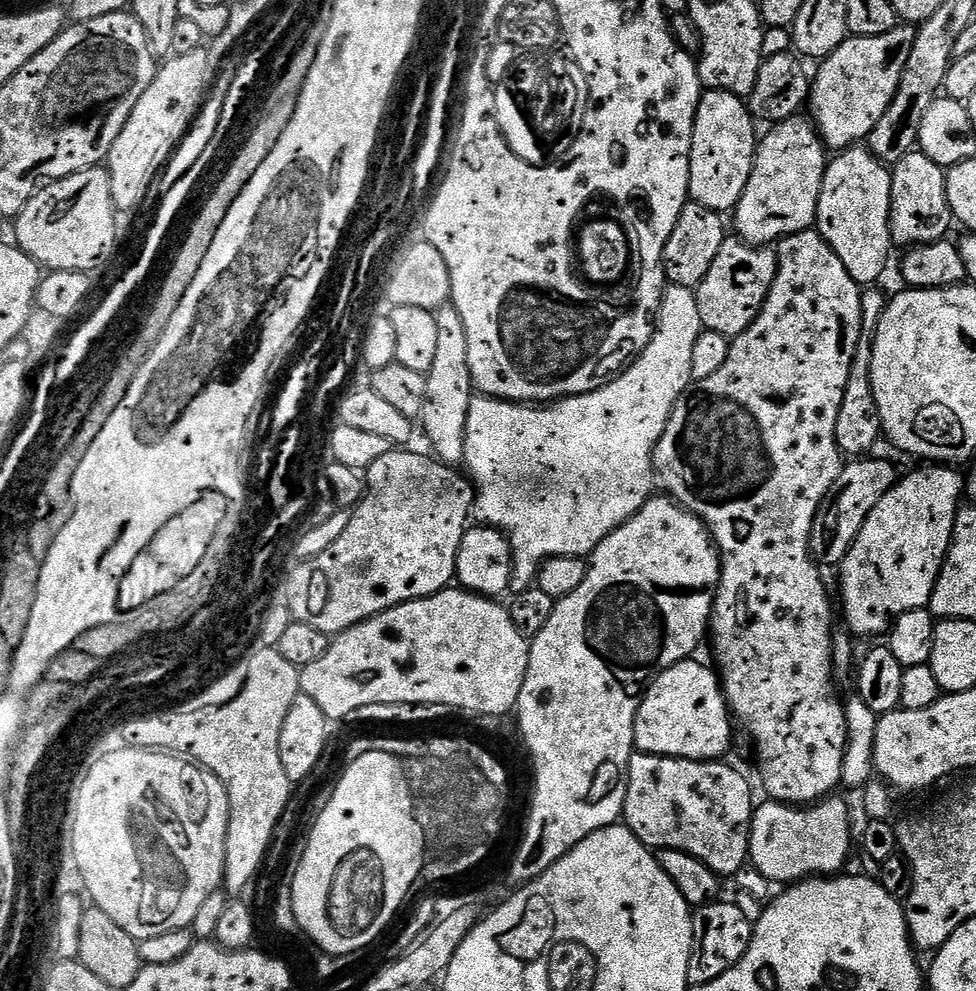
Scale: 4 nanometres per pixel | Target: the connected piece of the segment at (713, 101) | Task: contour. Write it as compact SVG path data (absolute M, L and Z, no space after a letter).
M708 90L701 95L690 150L688 194L691 203L721 214L735 209L742 198L742 190L746 190L746 182L750 182L758 143L756 127L757 121L741 97L722 90Z

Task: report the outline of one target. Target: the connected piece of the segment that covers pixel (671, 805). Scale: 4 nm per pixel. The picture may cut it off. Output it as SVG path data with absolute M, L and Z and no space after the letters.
M647 754L633 755L632 760L628 764L628 789L626 790L626 798L624 799L623 823L647 846L647 848L653 850L659 850L661 848L682 850L686 854L698 858L706 866L710 866L710 870L714 870L717 876L721 878L727 878L727 876L728 878L735 877L739 868L747 865L750 860L748 843L752 837L752 813L754 811L754 803L752 804L752 788L748 785L747 778L744 777L738 769L731 768L730 765L724 763L728 762L679 760L673 756L649 756Z

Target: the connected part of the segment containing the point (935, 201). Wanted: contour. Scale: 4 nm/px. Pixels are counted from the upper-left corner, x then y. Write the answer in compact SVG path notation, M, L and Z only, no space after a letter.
M914 150L906 154L898 163L891 165L892 193L890 194L890 234L892 243L897 249L907 250L918 244L932 244L949 235L948 227L953 227L952 211L946 198L946 172L934 162L934 158L926 158L926 154Z

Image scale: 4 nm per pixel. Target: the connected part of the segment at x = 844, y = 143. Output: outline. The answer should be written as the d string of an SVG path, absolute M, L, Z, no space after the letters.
M898 26L877 36L853 36L824 60L810 80L807 111L816 125L820 139L832 150L843 150L859 145L878 126L878 118L886 114L900 85L900 79L914 46L916 28Z

